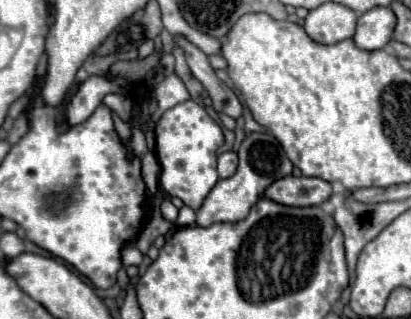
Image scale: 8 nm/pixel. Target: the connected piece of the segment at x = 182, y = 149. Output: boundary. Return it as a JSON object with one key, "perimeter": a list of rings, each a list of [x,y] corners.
{"perimeter":[[[185,100],[163,112],[155,124],[155,152],[161,164],[159,188],[165,196],[181,198],[189,208],[199,210],[209,190],[217,184],[217,148],[223,146],[223,128],[195,100]]]}

